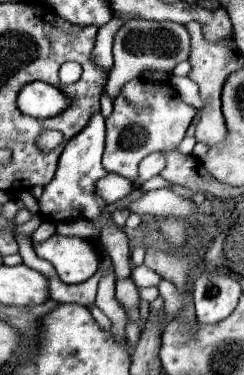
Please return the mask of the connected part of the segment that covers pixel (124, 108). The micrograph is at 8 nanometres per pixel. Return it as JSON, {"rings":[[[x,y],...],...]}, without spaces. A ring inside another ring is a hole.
{"rings":[[[130,80],[114,100],[114,112],[106,120],[106,150],[102,158],[104,168],[128,178],[130,182],[136,182],[138,188],[140,160],[152,152],[178,150],[178,144],[186,136],[186,130],[196,114],[198,110],[182,102],[170,82],[166,86],[152,86],[142,80]]]}

